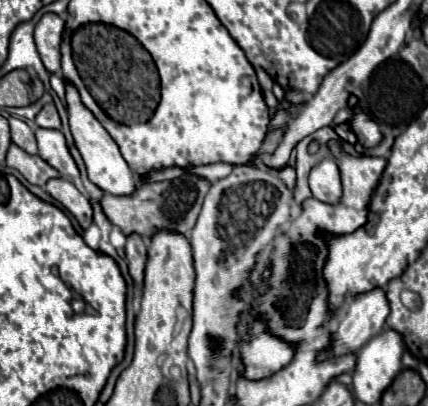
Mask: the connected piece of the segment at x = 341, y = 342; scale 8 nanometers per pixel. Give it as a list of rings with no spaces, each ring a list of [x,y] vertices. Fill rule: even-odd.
[[[373,288],[371,292],[353,296],[347,304],[347,312],[335,326],[333,348],[319,354],[319,358],[357,352],[365,342],[369,342],[385,328],[389,312],[391,308],[383,288]]]

